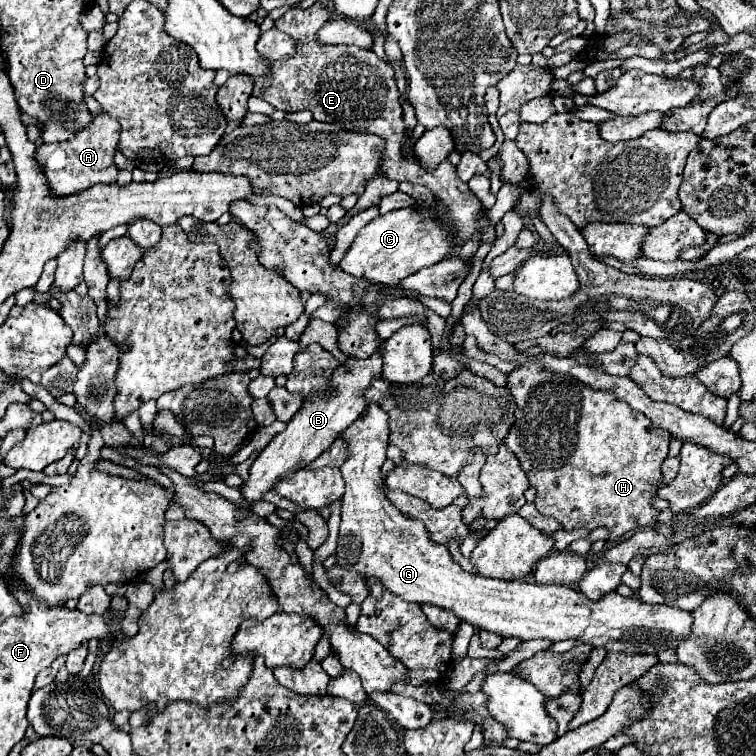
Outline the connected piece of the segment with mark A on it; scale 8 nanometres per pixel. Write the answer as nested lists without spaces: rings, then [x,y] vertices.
[[[102,113],[94,115],[92,127],[86,127],[86,131],[80,131],[80,135],[76,135],[74,139],[66,143],[40,145],[36,149],[34,159],[38,161],[52,195],[66,197],[90,189],[96,183],[106,183],[106,185],[116,183],[118,167],[114,163],[114,153],[118,139],[120,139],[120,123],[116,123],[116,119],[112,119],[108,113]]]

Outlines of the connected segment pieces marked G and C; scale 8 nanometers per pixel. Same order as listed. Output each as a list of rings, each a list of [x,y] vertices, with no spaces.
[[[368,403],[362,415],[342,433],[342,439],[348,445],[348,459],[340,467],[342,477],[346,481],[346,491],[342,497],[342,525],[336,549],[336,563],[348,567],[352,571],[366,573],[366,577],[376,577],[390,593],[400,595],[402,599],[414,603],[430,603],[452,611],[460,621],[466,621],[478,629],[486,629],[498,633],[500,637],[518,637],[522,641],[530,639],[548,639],[548,641],[564,641],[574,639],[578,645],[586,643],[592,647],[602,647],[608,653],[626,653],[626,655],[656,655],[664,649],[676,651],[676,647],[688,639],[692,631],[692,613],[682,611],[668,605],[646,605],[638,597],[622,597],[616,591],[604,593],[598,601],[588,599],[580,589],[568,585],[538,585],[526,581],[502,581],[488,579],[482,575],[472,575],[464,571],[458,563],[454,563],[448,547],[438,545],[430,539],[424,523],[416,519],[404,517],[384,495],[382,481],[382,463],[386,461],[388,447],[388,413],[378,403]]]
[[[404,207],[380,215],[366,227],[362,227],[348,251],[344,253],[340,267],[354,277],[364,277],[376,283],[384,283],[388,287],[396,287],[400,279],[420,271],[422,267],[430,267],[442,261],[452,245],[454,233],[448,223],[438,223],[432,211],[422,213],[414,211],[412,207]]]

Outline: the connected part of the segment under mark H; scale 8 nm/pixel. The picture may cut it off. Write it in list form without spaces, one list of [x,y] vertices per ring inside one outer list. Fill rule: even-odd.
[[[528,361],[510,373],[506,387],[516,401],[516,421],[504,439],[506,447],[516,453],[530,485],[536,489],[536,509],[554,517],[564,531],[574,529],[608,529],[608,541],[614,543],[632,529],[648,527],[658,521],[660,511],[654,507],[654,495],[662,485],[660,463],[668,457],[672,435],[656,427],[646,415],[616,401],[606,391],[588,389],[584,383],[568,375],[552,375],[542,371],[536,361]]]

